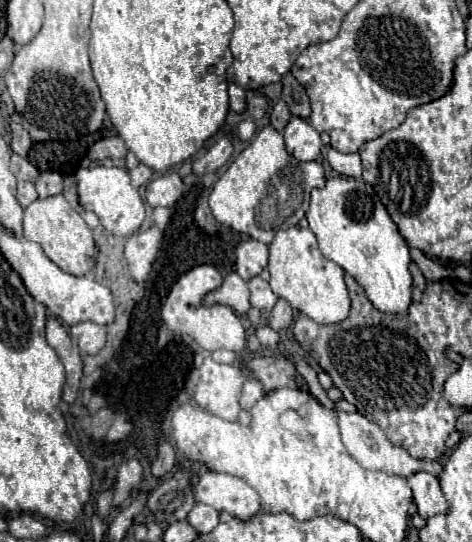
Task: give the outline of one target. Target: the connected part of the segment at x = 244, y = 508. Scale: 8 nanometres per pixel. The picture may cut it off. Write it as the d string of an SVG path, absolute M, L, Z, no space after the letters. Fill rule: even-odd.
M204 472L196 484L196 502L226 510L240 520L250 520L262 512L256 490L242 490L242 478L218 472Z

